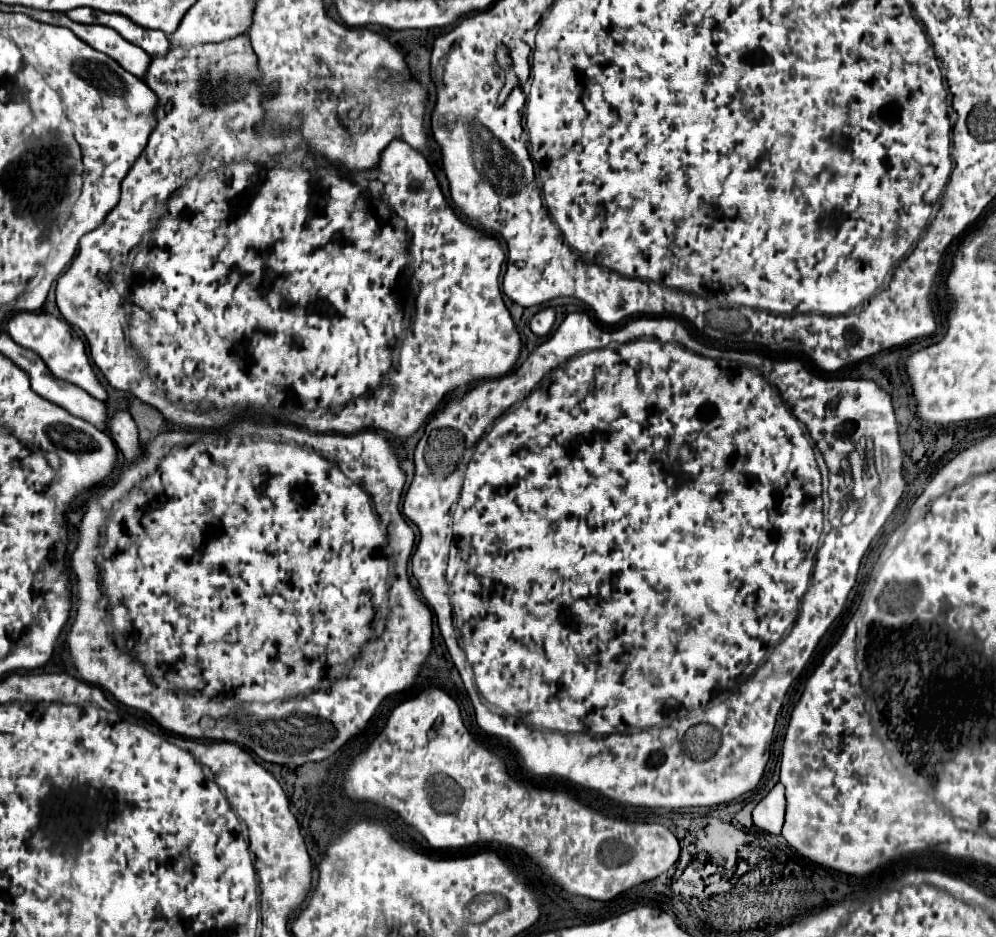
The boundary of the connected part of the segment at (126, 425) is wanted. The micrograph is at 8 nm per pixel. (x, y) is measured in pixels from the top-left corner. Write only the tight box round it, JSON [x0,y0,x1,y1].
[109,412,143,462]

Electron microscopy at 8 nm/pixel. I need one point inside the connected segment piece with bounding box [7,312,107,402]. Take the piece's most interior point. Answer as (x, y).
(53, 339)

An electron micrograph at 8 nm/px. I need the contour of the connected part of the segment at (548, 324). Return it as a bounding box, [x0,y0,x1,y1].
[531,307,556,336]

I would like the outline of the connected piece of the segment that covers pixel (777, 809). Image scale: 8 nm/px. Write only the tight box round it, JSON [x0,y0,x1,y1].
[753,782,785,834]

